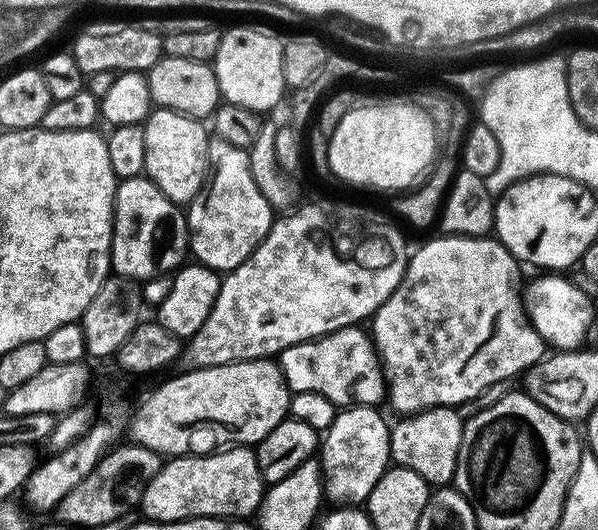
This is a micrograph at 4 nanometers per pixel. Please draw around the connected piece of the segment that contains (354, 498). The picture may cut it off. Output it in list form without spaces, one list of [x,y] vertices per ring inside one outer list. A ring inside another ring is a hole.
[[[349,406],[338,411],[333,425],[319,444],[323,492],[337,506],[361,506],[375,490],[375,482],[390,467],[390,421],[385,421],[373,406]]]

